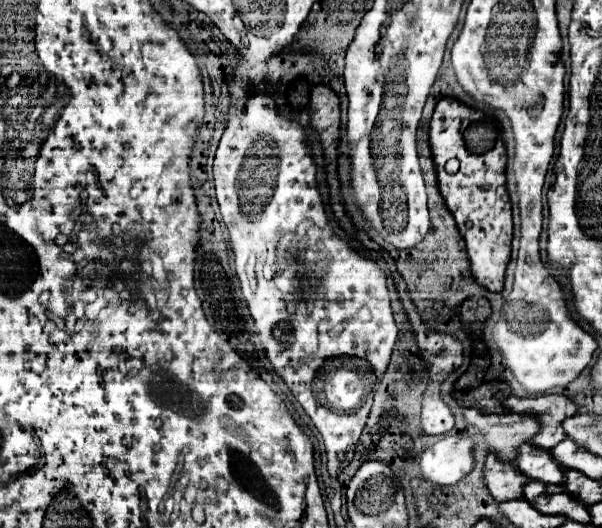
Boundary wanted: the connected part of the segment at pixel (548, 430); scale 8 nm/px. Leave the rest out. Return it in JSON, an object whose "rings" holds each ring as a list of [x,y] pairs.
{"rings":[[[548,395],[548,397],[538,397],[538,401],[532,401],[532,405],[538,403],[538,407],[530,407],[530,413],[538,415],[540,419],[540,433],[530,441],[532,445],[552,449],[556,447],[564,435],[564,419],[568,417],[566,409],[570,409],[570,417],[578,413],[578,405],[564,397],[564,395]]]}

